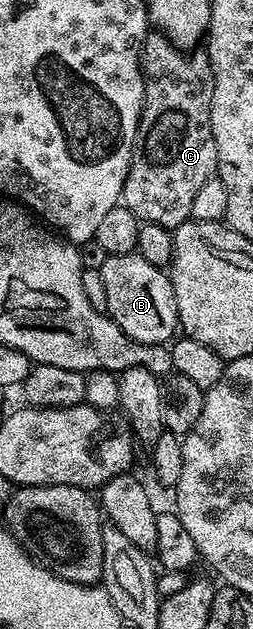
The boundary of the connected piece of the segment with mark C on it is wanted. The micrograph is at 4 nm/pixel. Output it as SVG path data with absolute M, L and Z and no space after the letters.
M149 34L146 35L141 50L141 74L145 77L145 102L141 105L137 143L121 191L121 200L141 222L176 230L180 224L190 219L191 202L195 202L195 194L202 188L203 182L211 179L217 170L215 138L211 134L213 71L204 51L197 50L190 54L176 48L165 36Z

